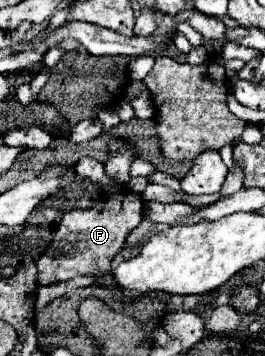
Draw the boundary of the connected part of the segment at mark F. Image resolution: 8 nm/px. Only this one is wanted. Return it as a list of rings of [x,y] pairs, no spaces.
[[[122,190],[116,196],[100,200],[92,210],[72,210],[62,216],[62,222],[54,234],[50,248],[36,262],[38,284],[48,286],[56,282],[66,282],[76,276],[102,278],[110,274],[112,260],[124,248],[128,234],[142,222],[142,204],[138,198],[132,198],[128,190]]]

